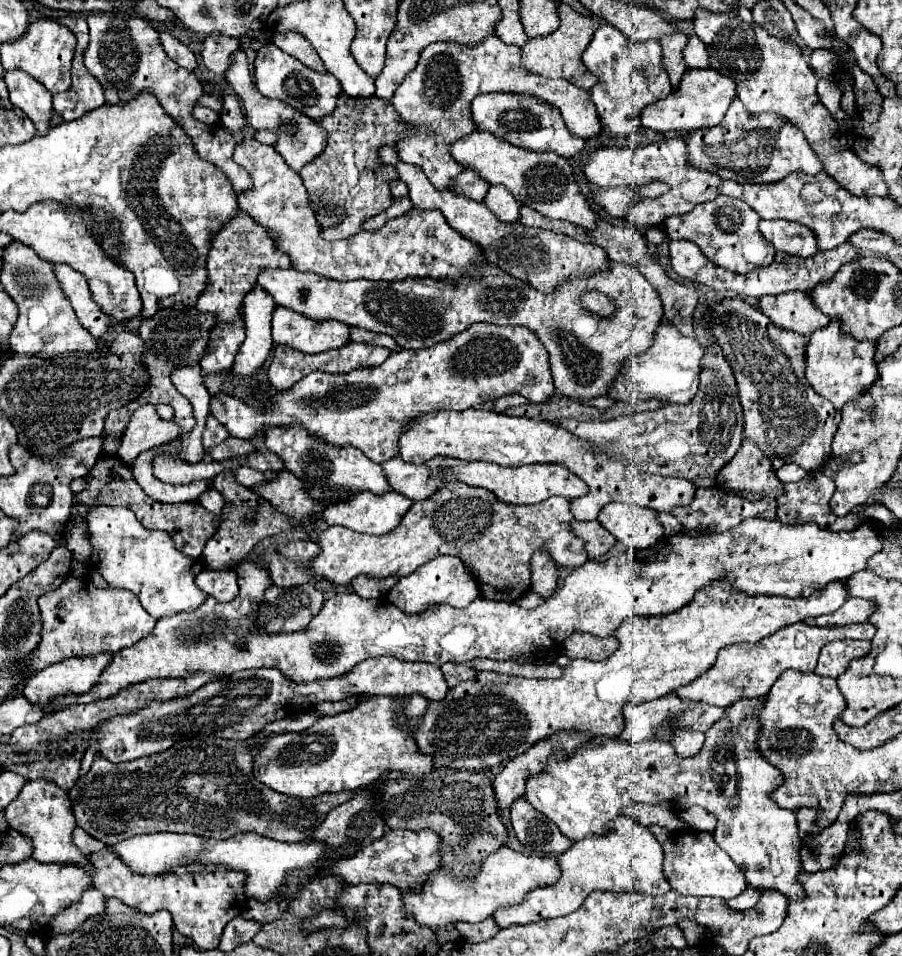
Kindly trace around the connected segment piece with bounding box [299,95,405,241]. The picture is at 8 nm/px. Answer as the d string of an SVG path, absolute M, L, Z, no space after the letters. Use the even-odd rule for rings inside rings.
M343 95L337 109L319 121L329 133L329 141L321 157L315 157L309 165L301 169L301 179L309 193L311 207L339 207L343 209L343 219L321 231L321 237L327 241L347 239L361 231L363 223L379 213L383 213L393 195L389 191L389 181L397 179L395 169L383 165L377 157L381 145L395 145L405 133L405 125L401 125L391 101L383 101L377 97L369 99L353 99ZM379 167L379 169L373 169Z

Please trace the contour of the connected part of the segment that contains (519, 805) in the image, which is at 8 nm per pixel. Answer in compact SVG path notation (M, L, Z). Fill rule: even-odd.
M517 799L511 805L511 825L517 839L539 857L559 857L573 845L553 821L543 817L543 813L531 807L525 799Z

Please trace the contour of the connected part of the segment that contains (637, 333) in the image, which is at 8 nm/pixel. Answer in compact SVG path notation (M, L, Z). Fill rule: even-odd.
M609 261L609 267L597 273L583 275L587 279L577 277L567 277L557 285L553 293L541 293L533 287L529 287L523 281L517 281L509 273L485 263L483 265L483 279L471 279L471 281L461 281L461 283L449 283L449 281L435 281L435 279L407 279L407 281L397 281L397 283L383 283L383 281L367 281L367 279L357 279L357 281L333 281L315 273L301 273L293 267L289 269L263 269L257 277L255 285L261 285L265 289L275 305L289 307L313 321L327 321L335 319L341 323L347 323L351 327L361 327L361 329L371 329L375 333L387 333L391 335L401 349L423 349L437 345L455 333L461 333L467 329L471 323L477 321L487 321L487 323L497 323L497 325L525 325L531 331L539 335L543 345L547 347L551 355L551 371L553 371L553 381L555 381L555 391L565 397L573 399L593 399L607 395L611 381L619 377L621 365L629 361L633 355L641 355L649 349L653 343L655 331L663 321L663 305L657 289L639 273L637 267L625 263L625 261ZM583 283L591 283L591 289L599 289L605 295L613 297L617 305L615 317L601 319L597 315L587 313L577 305L577 297L583 293Z

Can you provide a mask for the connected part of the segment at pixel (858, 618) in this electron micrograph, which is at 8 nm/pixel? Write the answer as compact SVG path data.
M849 597L845 601L845 605L841 605L841 609L837 609L837 625L849 625L849 623L865 623L867 617L873 611L873 603L871 601L863 601L863 599L855 599Z

